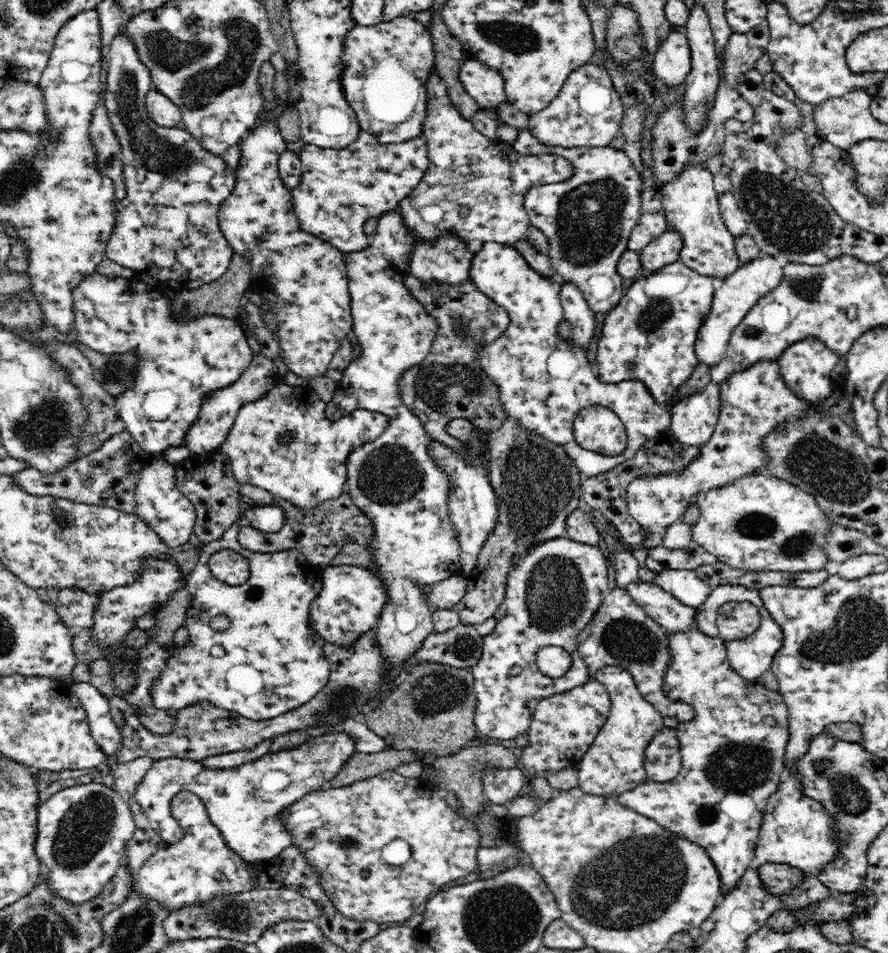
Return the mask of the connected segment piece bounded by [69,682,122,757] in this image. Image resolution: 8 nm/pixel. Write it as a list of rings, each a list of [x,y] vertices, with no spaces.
[[[73,682],[69,686],[80,699],[80,704],[86,712],[92,738],[105,756],[114,757],[116,750],[120,750],[122,737],[111,718],[109,699],[88,682]]]

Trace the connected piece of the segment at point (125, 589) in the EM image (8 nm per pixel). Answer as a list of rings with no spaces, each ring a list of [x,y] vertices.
[[[170,553],[164,558],[146,558],[137,571],[137,578],[125,586],[113,587],[98,596],[99,606],[93,612],[92,636],[101,646],[102,654],[112,665],[112,684],[117,696],[130,693],[139,681],[138,662],[140,652],[126,647],[126,635],[136,628],[136,622],[144,614],[160,612],[163,603],[172,598],[178,590],[187,586],[188,574],[183,574],[179,563],[171,558]]]

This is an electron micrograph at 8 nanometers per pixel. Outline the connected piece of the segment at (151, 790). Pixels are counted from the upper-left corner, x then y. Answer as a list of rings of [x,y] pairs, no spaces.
[[[328,733],[328,736],[322,736],[326,742],[332,744],[334,750],[330,750],[330,758],[326,764],[290,764],[290,752],[266,753],[264,756],[252,761],[246,762],[233,768],[218,768],[212,770],[211,767],[204,766],[202,761],[188,758],[160,758],[153,760],[144,778],[137,783],[135,799],[143,810],[145,820],[151,825],[152,830],[156,832],[157,839],[164,844],[176,843],[181,838],[181,828],[178,821],[172,816],[171,800],[176,793],[188,791],[200,798],[206,807],[211,821],[219,827],[219,833],[226,839],[227,846],[234,850],[240,859],[252,864],[260,864],[262,861],[272,860],[279,857],[284,849],[294,845],[294,838],[283,825],[282,816],[290,806],[303,798],[305,794],[316,792],[317,790],[328,790],[329,782],[342,770],[347,764],[348,758],[354,753],[354,741],[350,736],[344,734]]]

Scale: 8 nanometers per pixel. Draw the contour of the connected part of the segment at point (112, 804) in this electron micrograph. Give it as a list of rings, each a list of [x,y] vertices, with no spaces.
[[[103,783],[74,785],[51,795],[39,804],[35,827],[35,851],[39,855],[43,871],[47,870],[47,882],[55,894],[72,904],[84,904],[102,892],[102,888],[120,868],[126,856],[127,842],[137,828],[126,800]]]

